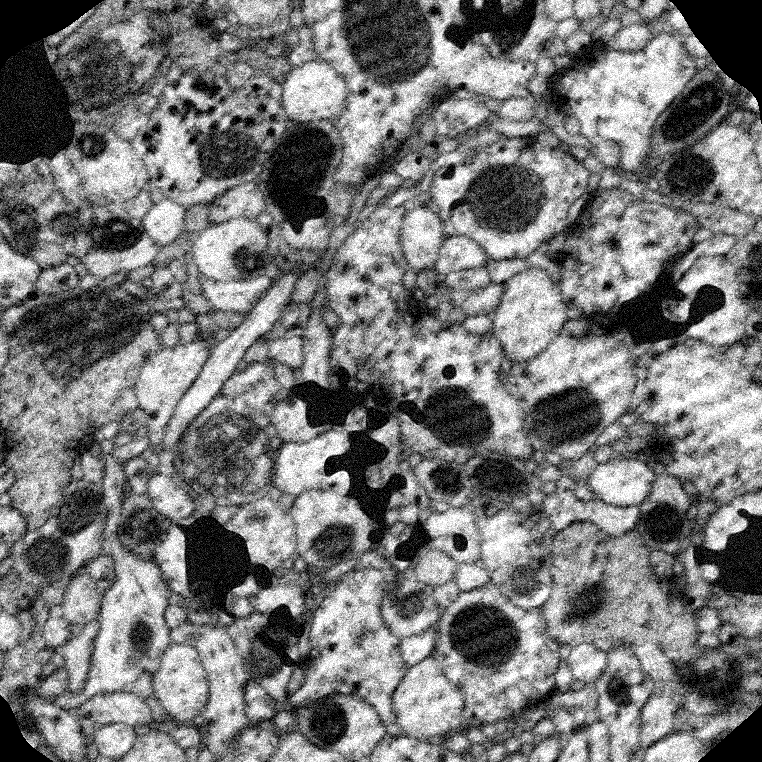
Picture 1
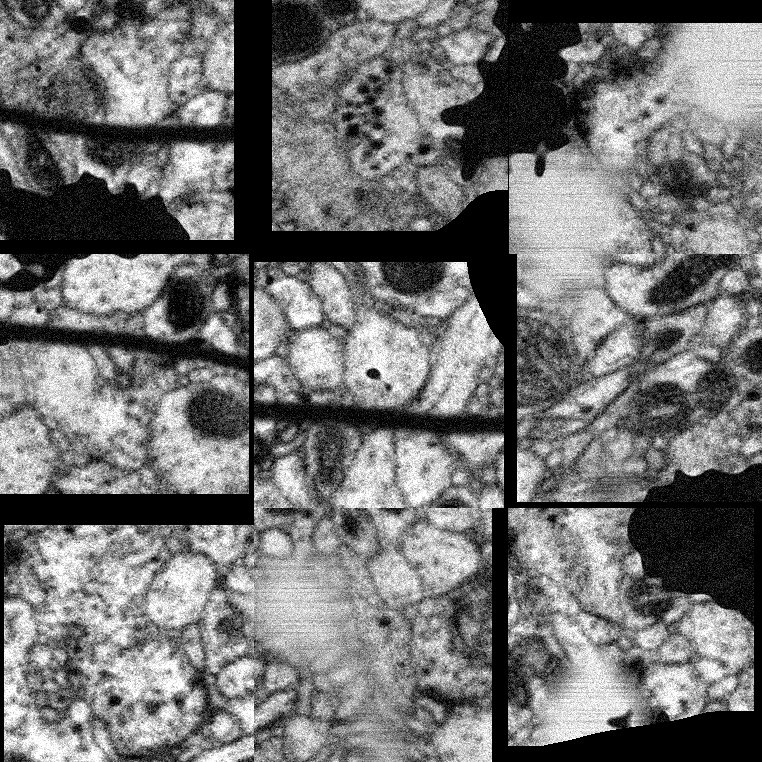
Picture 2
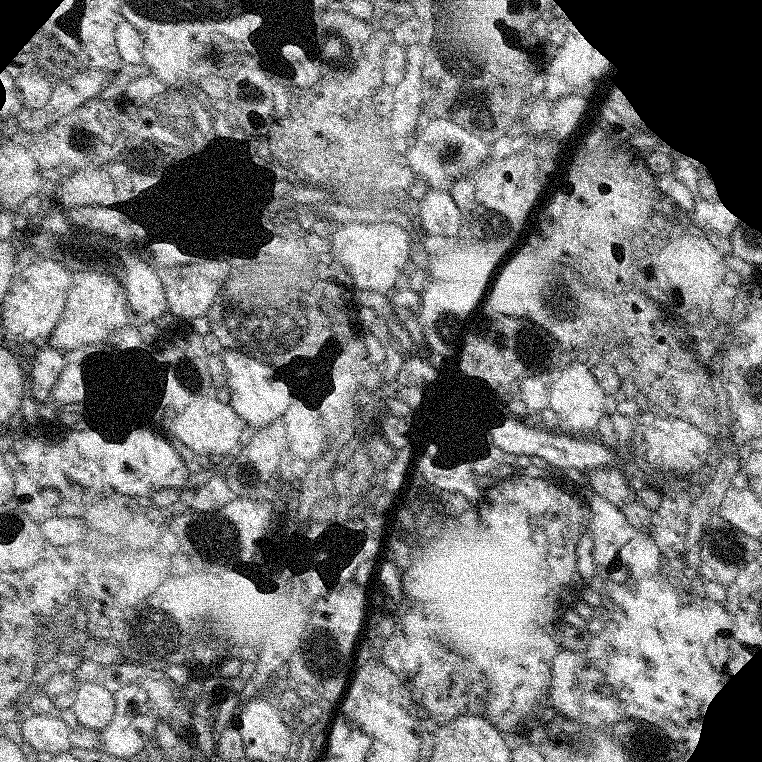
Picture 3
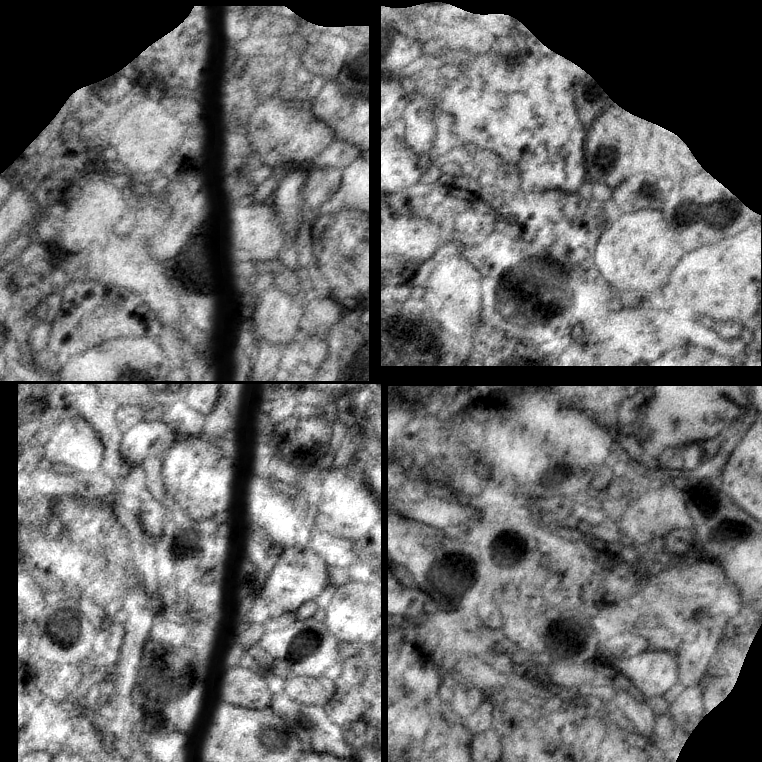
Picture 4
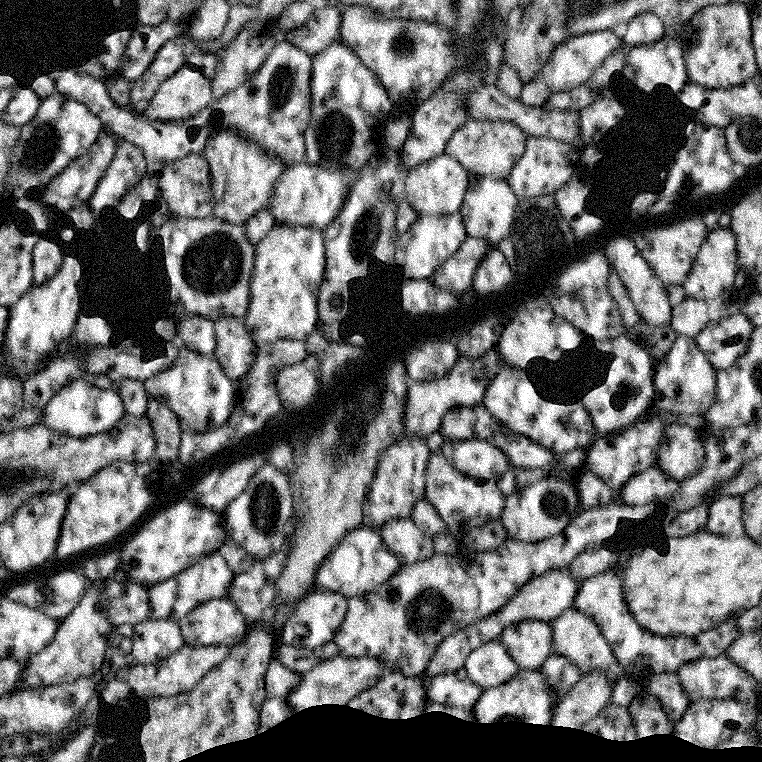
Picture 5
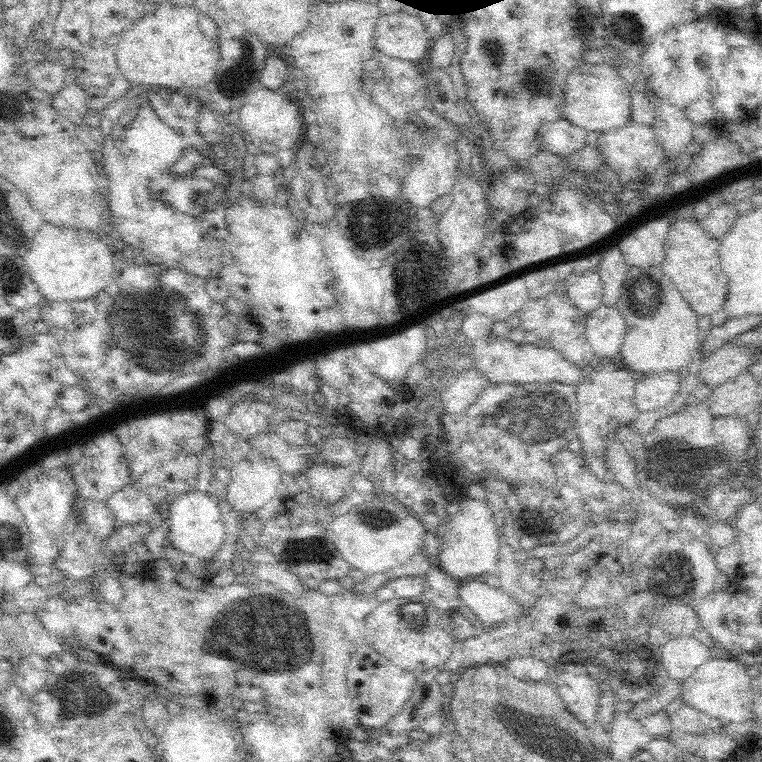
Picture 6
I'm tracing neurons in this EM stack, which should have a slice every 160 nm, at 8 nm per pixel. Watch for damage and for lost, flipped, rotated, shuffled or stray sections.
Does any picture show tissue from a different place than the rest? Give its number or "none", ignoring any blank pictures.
5

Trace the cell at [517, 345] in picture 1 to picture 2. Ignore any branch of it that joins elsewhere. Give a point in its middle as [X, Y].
[177, 597]

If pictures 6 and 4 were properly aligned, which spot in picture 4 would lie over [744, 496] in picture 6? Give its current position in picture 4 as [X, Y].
[102, 727]

